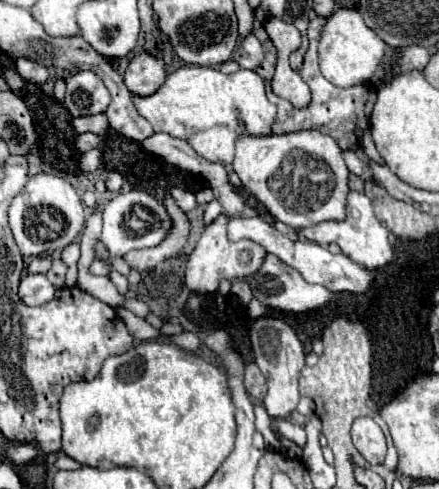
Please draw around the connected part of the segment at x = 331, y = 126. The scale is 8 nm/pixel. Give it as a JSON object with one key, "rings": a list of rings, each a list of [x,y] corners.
{"rings":[[[314,18],[310,20],[310,26],[308,26],[308,38],[310,38],[310,48],[304,56],[304,66],[300,68],[300,74],[304,78],[304,82],[310,86],[312,90],[312,104],[308,108],[294,108],[290,102],[282,100],[282,98],[276,98],[272,94],[272,88],[270,88],[270,82],[272,82],[272,74],[274,74],[274,68],[276,68],[276,48],[274,44],[268,40],[264,42],[264,60],[262,64],[256,68],[256,72],[264,78],[266,82],[266,94],[268,94],[268,100],[274,102],[278,106],[278,118],[276,118],[276,124],[272,128],[274,134],[286,134],[286,132],[298,132],[298,130],[318,130],[318,132],[326,132],[330,134],[338,146],[342,150],[354,150],[358,154],[358,158],[366,164],[368,162],[368,156],[364,154],[360,142],[362,142],[362,134],[364,130],[368,128],[370,124],[370,114],[372,114],[372,106],[376,102],[376,88],[372,92],[372,88],[368,84],[360,84],[360,86],[352,86],[352,88],[336,88],[334,84],[330,84],[322,74],[320,74],[320,68],[318,68],[318,52],[316,52],[316,46],[318,46],[318,38],[320,38],[320,30],[324,26],[324,20],[322,18]]]}

